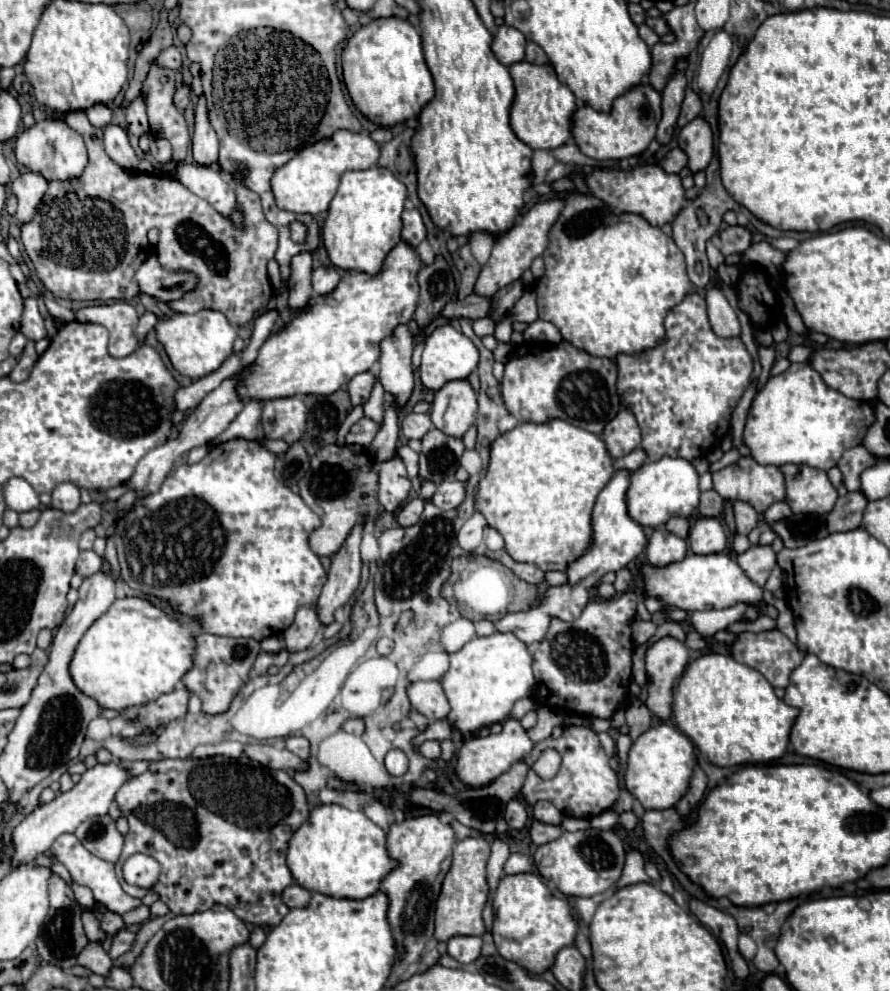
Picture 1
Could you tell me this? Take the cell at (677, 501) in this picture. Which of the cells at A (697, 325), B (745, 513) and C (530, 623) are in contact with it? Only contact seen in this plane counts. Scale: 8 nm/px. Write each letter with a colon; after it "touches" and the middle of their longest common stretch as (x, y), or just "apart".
A: touches (670, 457)
B: apart
C: touches (626, 506)

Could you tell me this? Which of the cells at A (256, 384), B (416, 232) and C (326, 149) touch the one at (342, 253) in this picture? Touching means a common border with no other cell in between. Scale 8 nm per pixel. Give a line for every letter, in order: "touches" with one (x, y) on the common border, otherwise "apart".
A: touches (381, 265)
B: touches (402, 224)
C: touches (339, 181)

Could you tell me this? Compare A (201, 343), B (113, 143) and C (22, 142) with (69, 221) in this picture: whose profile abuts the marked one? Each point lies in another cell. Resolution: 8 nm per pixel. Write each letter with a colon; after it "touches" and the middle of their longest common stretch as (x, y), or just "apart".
A: touches (213, 310)
B: touches (111, 157)
C: touches (86, 151)

